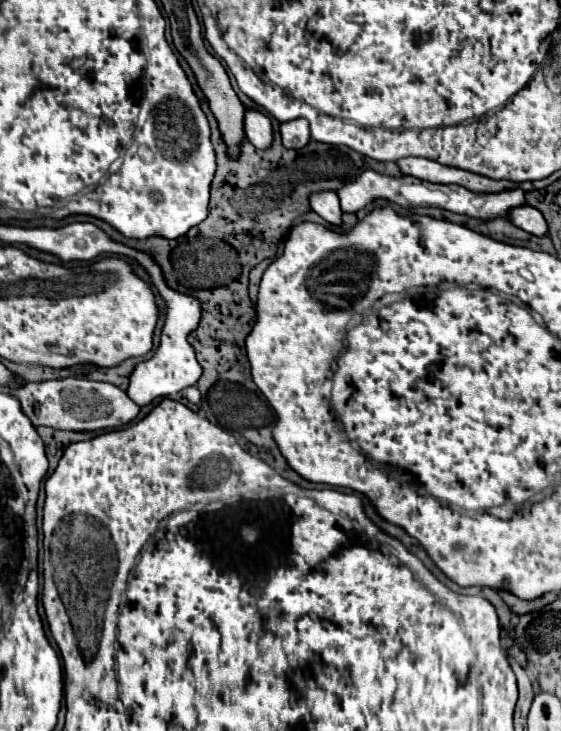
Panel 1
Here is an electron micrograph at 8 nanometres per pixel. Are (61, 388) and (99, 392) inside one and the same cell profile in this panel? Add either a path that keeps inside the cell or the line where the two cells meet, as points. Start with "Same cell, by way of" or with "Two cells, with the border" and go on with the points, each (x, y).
Same cell, by way of (81, 395)

